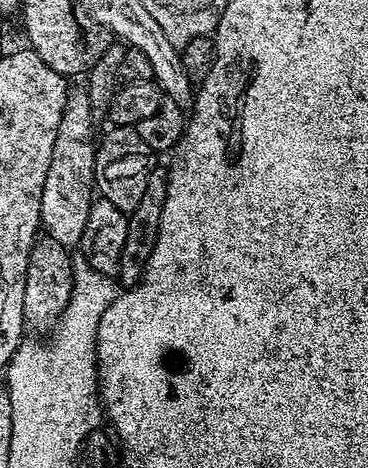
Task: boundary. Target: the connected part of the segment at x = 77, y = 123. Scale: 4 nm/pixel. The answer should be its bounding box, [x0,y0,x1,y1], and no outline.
[39,90,95,249]

